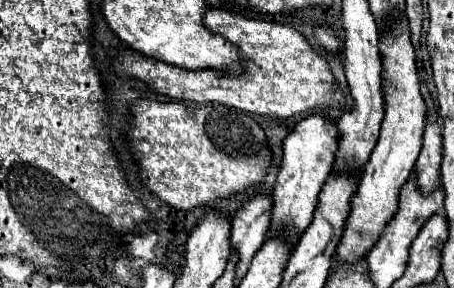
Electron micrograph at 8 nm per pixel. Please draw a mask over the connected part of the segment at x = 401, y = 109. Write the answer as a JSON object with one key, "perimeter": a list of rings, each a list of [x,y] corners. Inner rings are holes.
{"perimeter":[[[403,17],[399,27],[391,27],[391,35],[381,35],[379,53],[383,57],[381,79],[385,95],[385,119],[381,123],[379,143],[375,145],[367,167],[363,167],[357,193],[351,201],[351,213],[337,245],[335,261],[343,263],[357,263],[377,243],[383,227],[397,211],[399,187],[409,179],[411,167],[415,167],[415,159],[419,155],[419,147],[423,147],[423,119],[427,117],[427,105],[423,103],[419,89],[421,81],[417,73],[417,55],[411,43],[407,17]]]}

